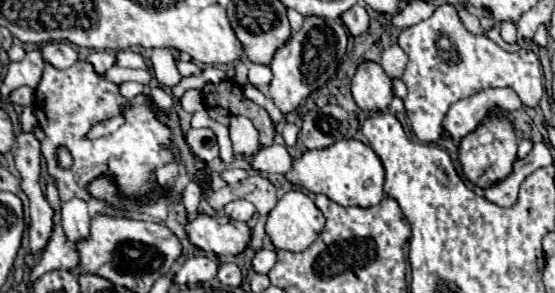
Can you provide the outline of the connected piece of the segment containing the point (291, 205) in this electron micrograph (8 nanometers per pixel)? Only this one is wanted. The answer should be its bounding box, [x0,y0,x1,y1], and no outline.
[265,191,323,251]

